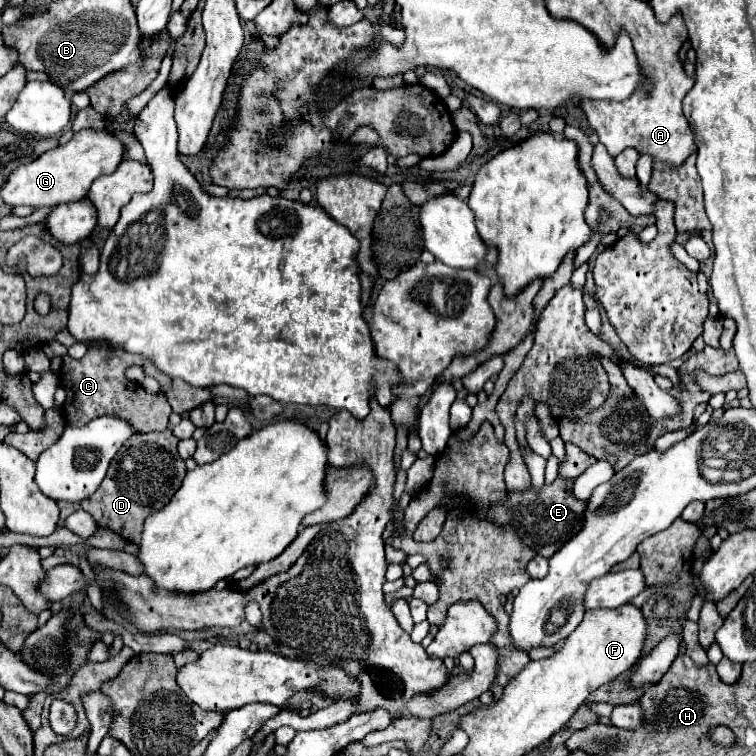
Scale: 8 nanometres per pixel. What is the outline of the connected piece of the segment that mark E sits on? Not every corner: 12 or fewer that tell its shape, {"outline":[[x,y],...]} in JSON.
{"outline":[[572,480],[506,492],[484,514],[550,558],[584,526]]}

